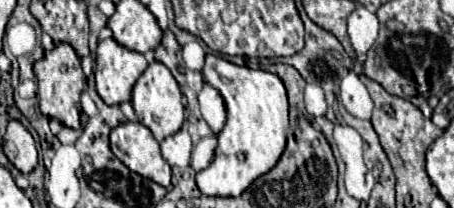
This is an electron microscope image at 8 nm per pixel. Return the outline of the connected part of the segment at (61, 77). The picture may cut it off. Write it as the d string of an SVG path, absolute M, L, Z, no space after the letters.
M57 43L39 61L35 61L33 71L39 85L37 99L39 99L41 113L61 121L67 127L77 129L79 127L79 95L85 87L85 75L81 71L81 63L75 49L69 43Z

